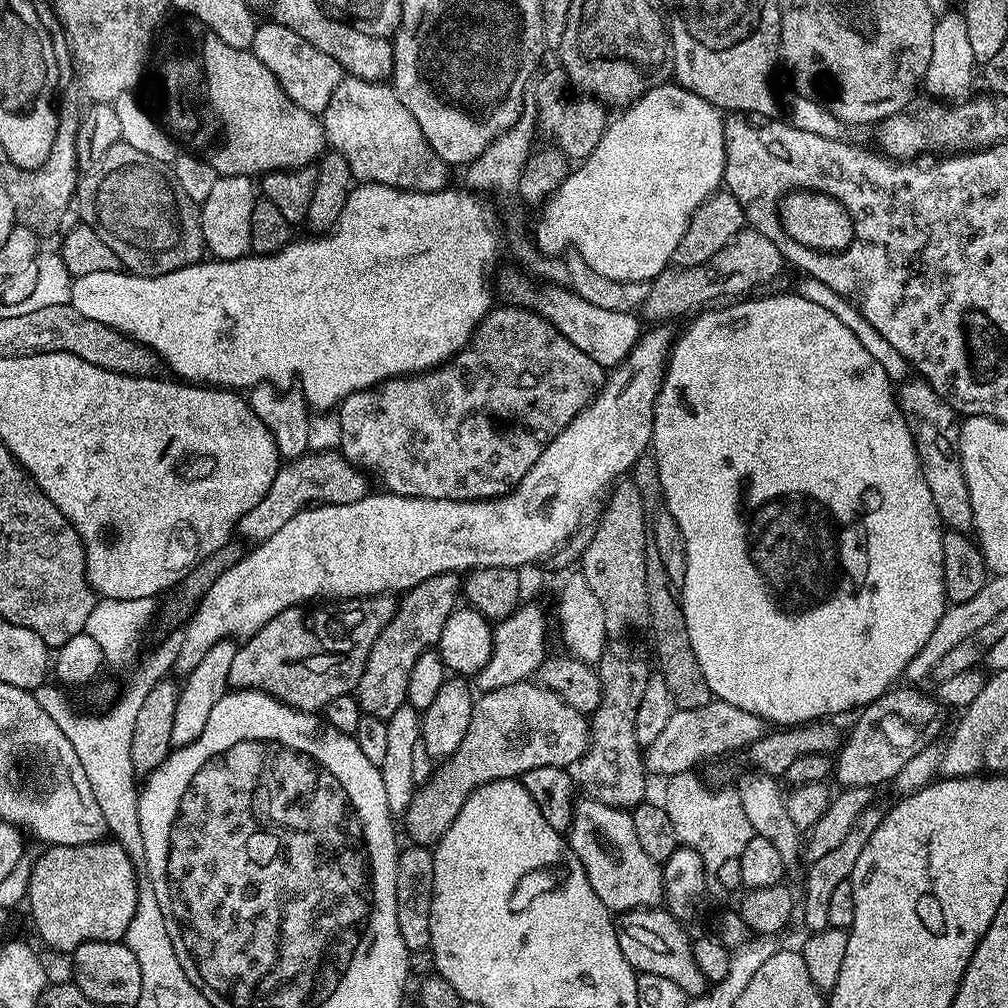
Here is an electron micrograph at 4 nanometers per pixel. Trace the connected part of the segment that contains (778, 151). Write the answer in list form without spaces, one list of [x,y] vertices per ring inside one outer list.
[[[728,118],[724,121],[724,149],[726,150],[726,162],[724,163],[724,183],[723,187],[727,192],[734,198],[738,198],[738,202],[742,206],[744,211],[744,219],[756,232],[760,232],[766,238],[770,238],[770,242],[774,242],[774,246],[778,246],[783,249],[786,242],[786,230],[782,226],[780,221],[780,202],[788,195],[789,192],[793,190],[807,190],[809,188],[824,190],[828,195],[829,201],[841,204],[843,211],[845,213],[850,213],[856,215],[858,218],[862,218],[866,215],[866,205],[868,204],[868,199],[871,198],[873,194],[882,194],[882,186],[878,182],[873,182],[872,184],[868,179],[872,176],[872,160],[863,152],[860,148],[855,148],[852,144],[847,144],[844,138],[835,140],[834,138],[826,138],[825,136],[819,136],[814,134],[810,130],[802,130],[796,127],[795,124],[791,122],[785,122],[785,124],[772,124],[776,122],[764,122],[760,129],[756,129],[754,125],[751,124],[751,119],[748,118]]]

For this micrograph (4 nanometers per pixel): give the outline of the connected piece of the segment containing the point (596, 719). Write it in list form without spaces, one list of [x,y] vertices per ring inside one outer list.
[[[612,652],[604,654],[596,669],[603,686],[602,702],[598,710],[591,713],[589,748],[577,765],[576,776],[583,793],[589,799],[631,810],[647,797],[648,771],[637,742],[637,714],[648,679],[635,678],[632,675],[634,665]]]

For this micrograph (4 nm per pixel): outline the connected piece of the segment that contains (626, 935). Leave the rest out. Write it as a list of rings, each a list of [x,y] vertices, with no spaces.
[[[663,907],[635,908],[632,912],[619,913],[616,920],[618,946],[622,946],[622,954],[626,954],[626,962],[636,969],[637,973],[658,974],[662,978],[670,978],[688,997],[701,996],[708,991],[710,985],[696,961],[690,936],[684,933],[685,925],[672,916]]]

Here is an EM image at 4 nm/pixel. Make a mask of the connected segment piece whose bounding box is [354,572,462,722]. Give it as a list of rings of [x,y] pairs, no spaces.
[[[447,572],[434,578],[426,578],[426,582],[418,582],[418,586],[409,588],[399,597],[395,614],[378,634],[378,642],[374,642],[370,658],[366,658],[362,678],[354,693],[360,701],[363,715],[377,716],[387,722],[394,710],[405,704],[408,699],[410,670],[414,670],[414,664],[421,654],[439,645],[442,626],[446,626],[448,615],[456,611],[456,596],[458,600],[461,592],[461,577],[455,572]]]

